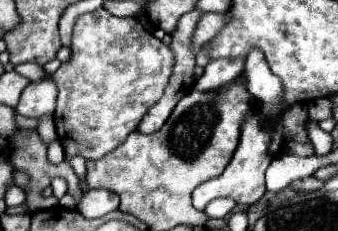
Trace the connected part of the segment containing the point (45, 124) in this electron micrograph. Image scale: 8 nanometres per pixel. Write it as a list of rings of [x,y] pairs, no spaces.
[[[43,117],[39,119],[39,127],[37,127],[37,133],[41,137],[41,141],[45,145],[49,145],[51,141],[57,139],[57,133],[55,133],[55,125],[53,125],[53,117]]]

